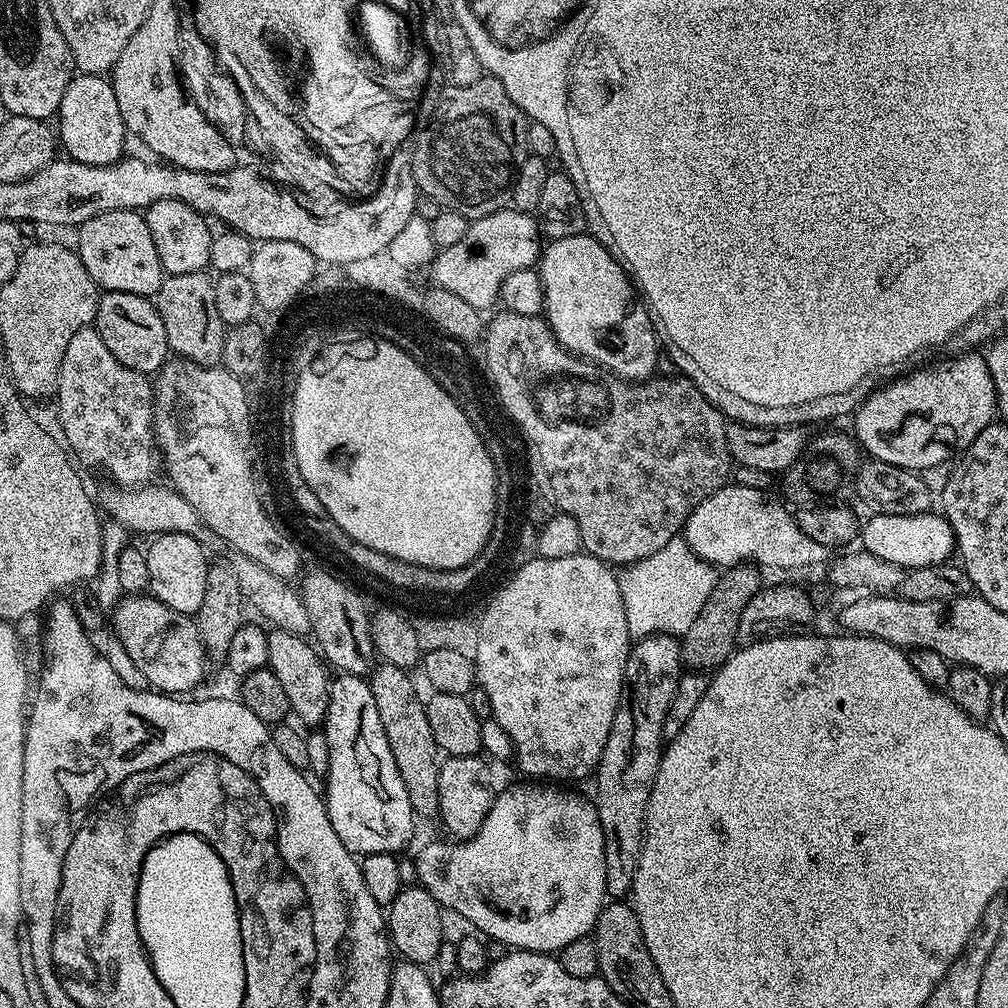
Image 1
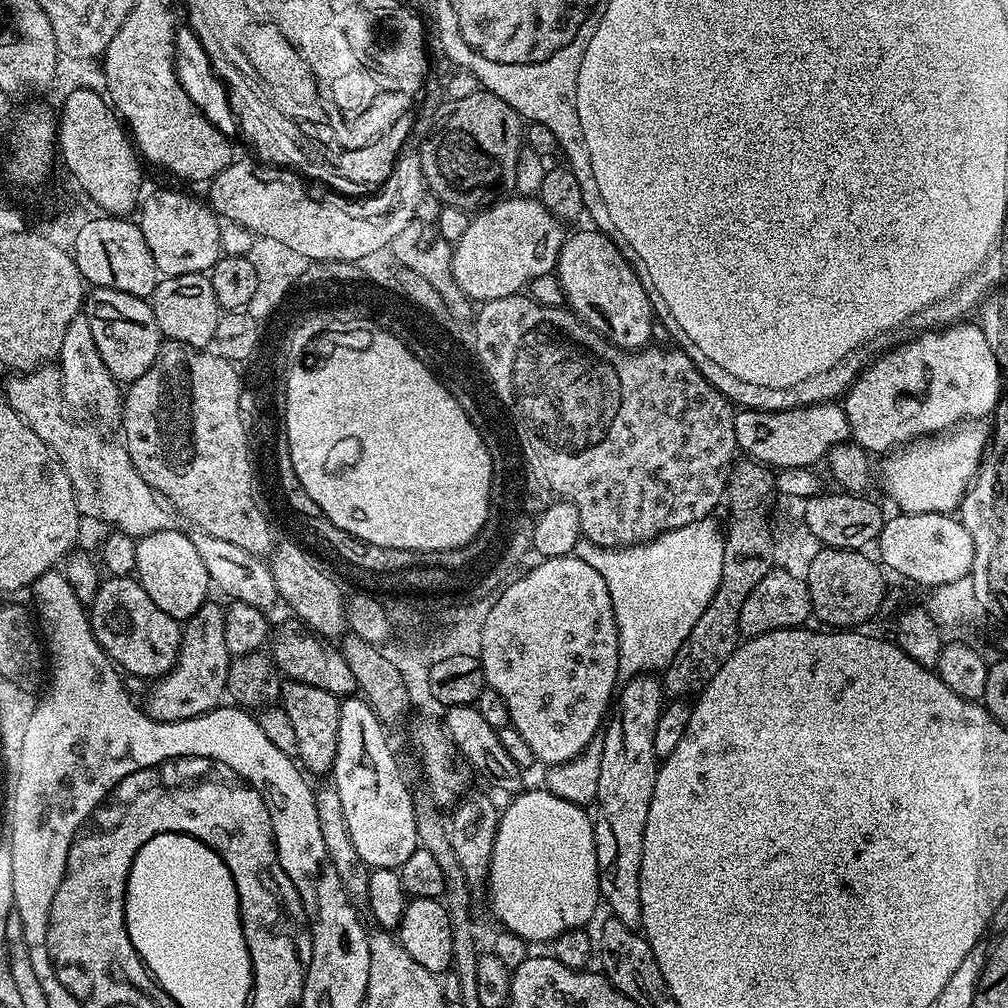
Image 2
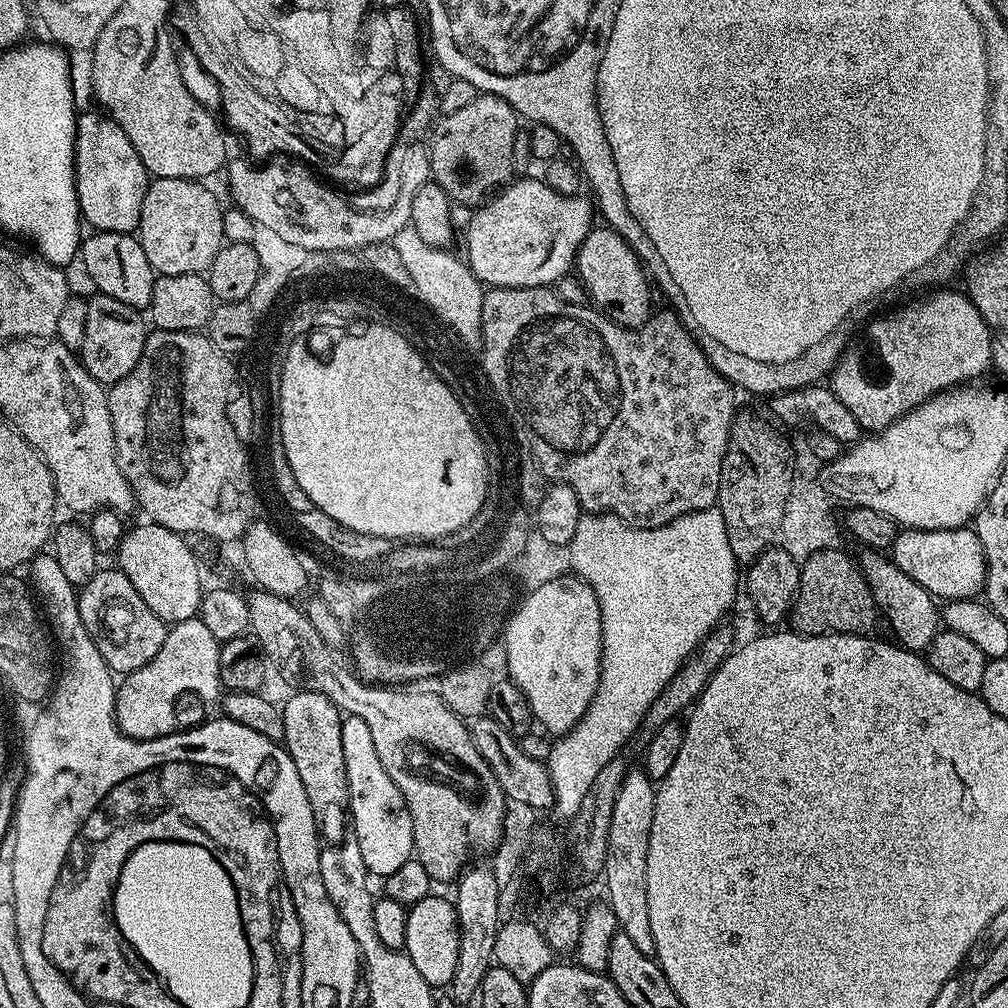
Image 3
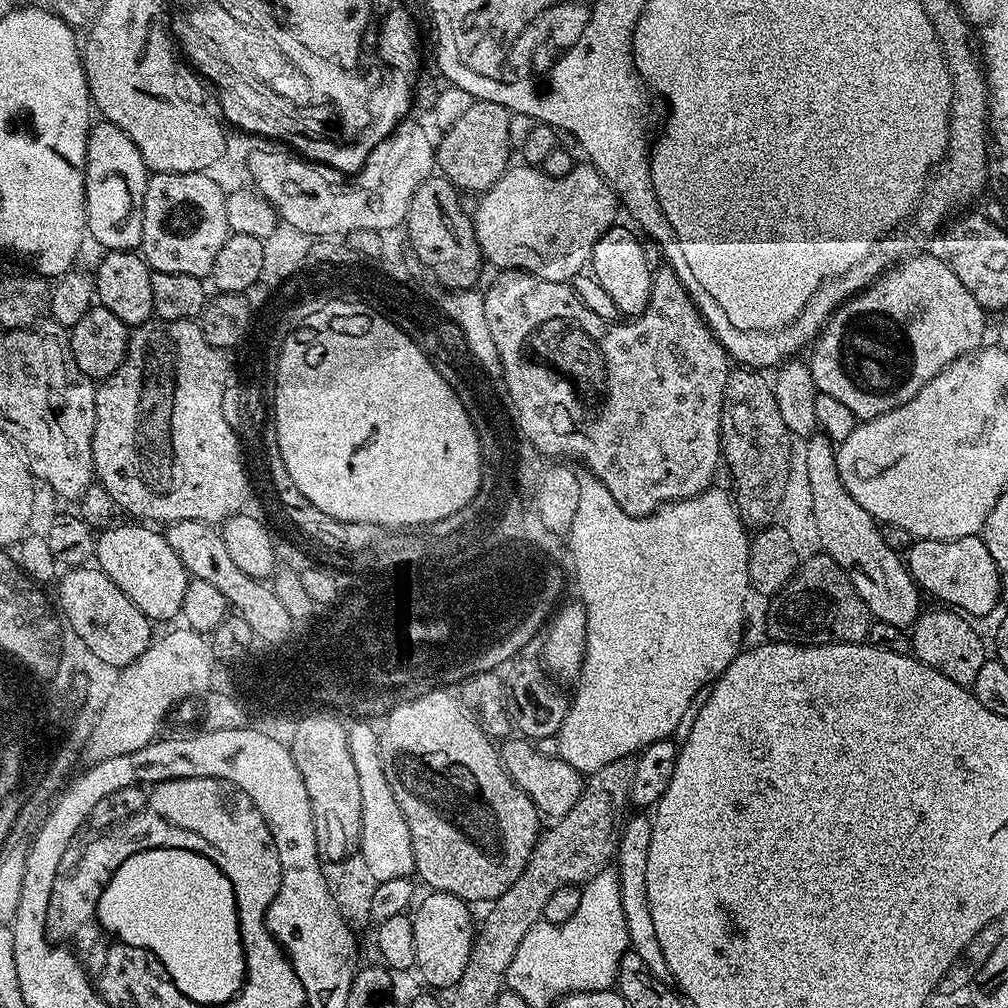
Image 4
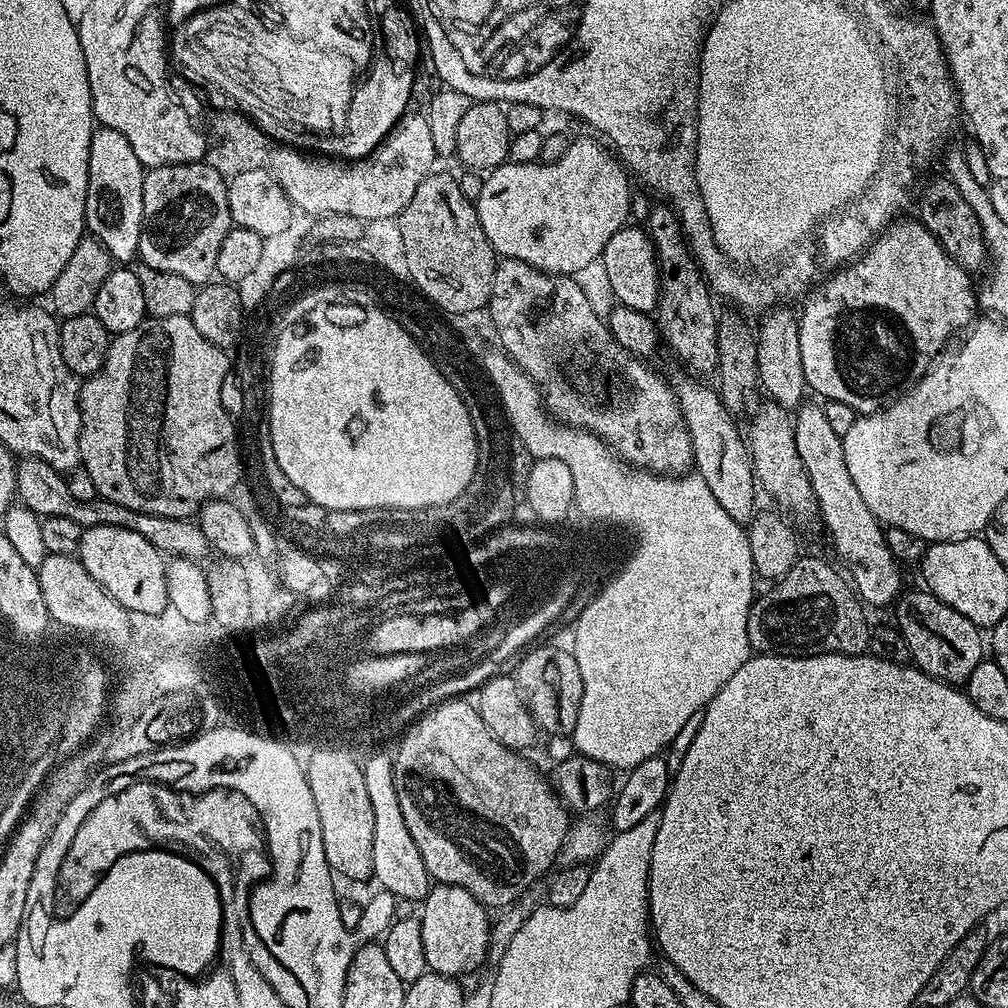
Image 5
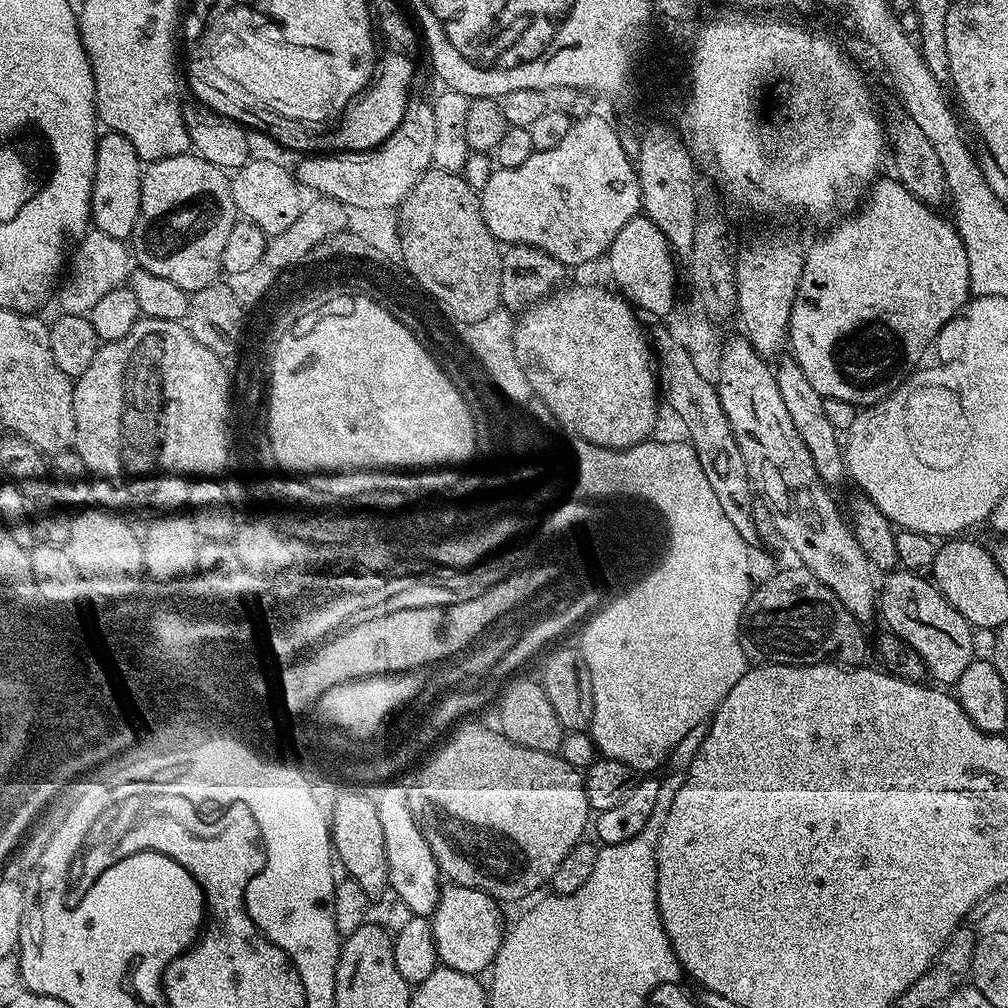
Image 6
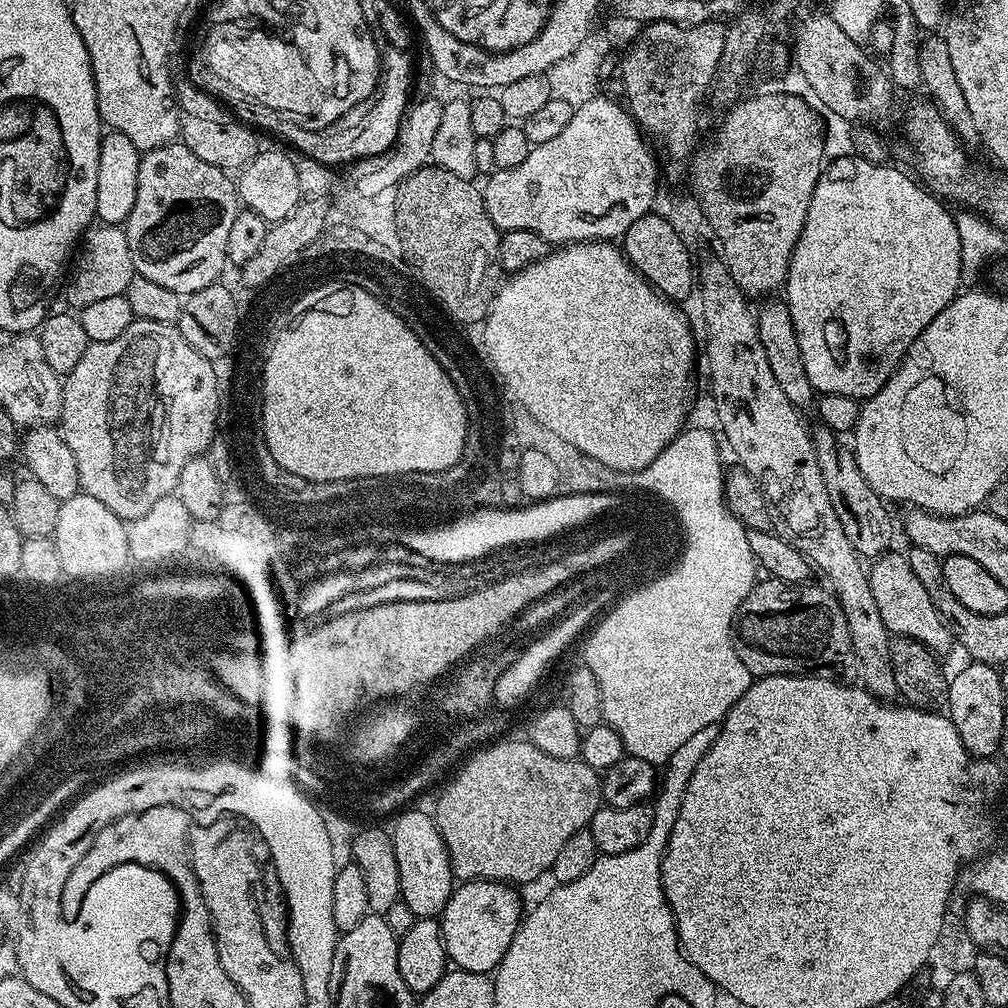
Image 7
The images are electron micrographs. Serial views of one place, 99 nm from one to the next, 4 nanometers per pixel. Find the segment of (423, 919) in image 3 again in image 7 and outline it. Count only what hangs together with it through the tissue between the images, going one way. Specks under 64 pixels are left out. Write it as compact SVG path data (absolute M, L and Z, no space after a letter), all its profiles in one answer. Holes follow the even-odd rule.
M470 880L453 891L444 907L442 927L444 949L455 967L485 974L500 967L522 919L520 896L516 892L519 891L513 885L499 880Z

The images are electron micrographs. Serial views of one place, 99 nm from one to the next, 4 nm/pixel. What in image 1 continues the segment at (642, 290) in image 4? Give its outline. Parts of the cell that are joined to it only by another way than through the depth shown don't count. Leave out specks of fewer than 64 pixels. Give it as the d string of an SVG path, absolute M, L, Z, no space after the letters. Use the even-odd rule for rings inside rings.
M583 234L556 240L549 239L543 245L538 271L544 291L542 315L567 352L591 360L593 364L600 365L601 369L607 370L611 375L629 382L649 379L655 373L652 371L655 370L660 356L662 360L662 352L658 347L658 332L654 327L653 317L649 309L638 299L629 273L624 271L624 267L608 253L606 246L602 246L595 236Z

